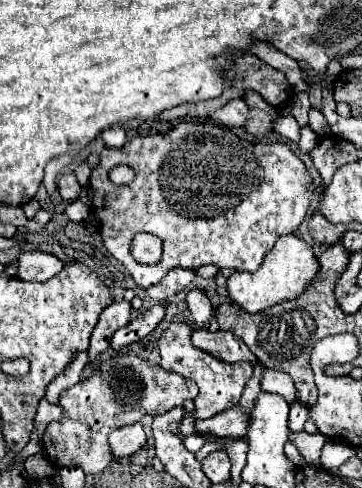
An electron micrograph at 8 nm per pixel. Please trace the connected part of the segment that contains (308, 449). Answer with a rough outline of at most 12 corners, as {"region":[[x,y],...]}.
{"region":[[290,433],[306,463],[318,465],[328,437],[322,433]]}

